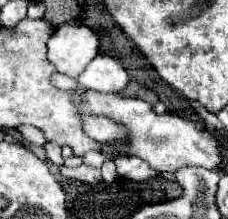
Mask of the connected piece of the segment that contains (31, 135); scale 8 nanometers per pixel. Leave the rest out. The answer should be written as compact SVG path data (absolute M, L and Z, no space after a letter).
M22 125L22 127L18 127L18 133L24 137L24 141L28 143L28 145L36 145L36 147L42 147L44 143L46 143L46 139L44 139L44 135L36 129L36 127L30 127L30 125Z

